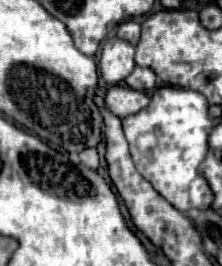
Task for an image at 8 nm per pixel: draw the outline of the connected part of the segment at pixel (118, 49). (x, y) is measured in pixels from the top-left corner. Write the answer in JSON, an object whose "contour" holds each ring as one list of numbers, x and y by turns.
{"contour":[[109,38,103,44,103,54,99,60,99,70,101,76,107,84,119,84,123,82,131,70,135,68,135,46,131,46,129,42,121,40,121,38]]}

